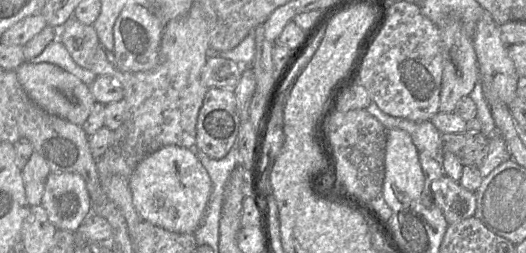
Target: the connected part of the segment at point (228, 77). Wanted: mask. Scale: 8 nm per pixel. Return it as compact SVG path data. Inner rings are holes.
M211 56L207 58L201 79L207 88L218 87L234 91L243 71L242 65L230 59Z

